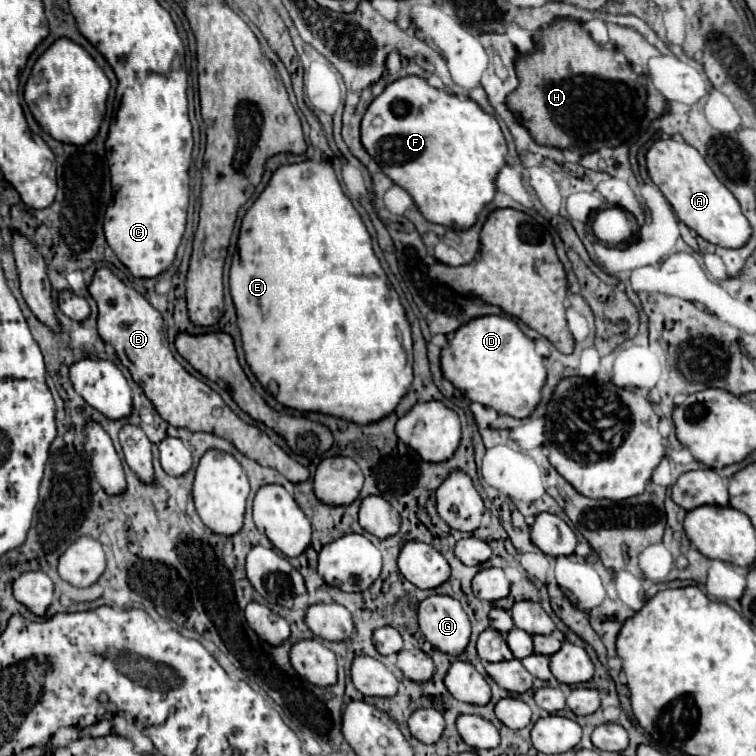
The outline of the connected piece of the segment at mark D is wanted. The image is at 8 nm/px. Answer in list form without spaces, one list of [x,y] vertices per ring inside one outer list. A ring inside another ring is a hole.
[[[484,315],[468,321],[456,329],[456,333],[448,335],[448,345],[440,353],[442,375],[470,401],[482,403],[486,407],[496,409],[498,413],[506,413],[516,419],[524,419],[540,401],[540,389],[546,383],[546,367],[542,357],[536,353],[532,339],[528,339],[520,327],[510,317],[500,315]]]

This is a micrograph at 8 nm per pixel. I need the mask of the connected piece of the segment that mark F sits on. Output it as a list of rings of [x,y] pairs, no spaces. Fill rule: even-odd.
[[[408,75],[390,83],[368,107],[360,125],[360,139],[370,157],[380,169],[402,189],[410,193],[424,219],[452,229],[470,229],[486,203],[494,199],[494,179],[506,165],[508,147],[500,125],[494,117],[484,113],[466,95],[452,95],[438,91],[426,79]]]

